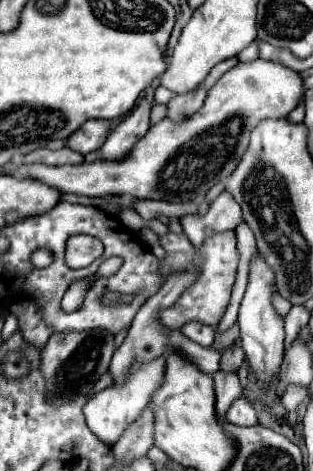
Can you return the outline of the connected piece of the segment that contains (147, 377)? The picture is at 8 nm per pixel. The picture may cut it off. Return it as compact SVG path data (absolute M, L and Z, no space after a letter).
M155 357L147 363L137 363L121 385L111 385L111 387L95 393L85 403L83 413L85 413L89 429L107 445L117 443L117 439L121 437L125 427L129 427L129 423L133 423L133 419L141 413L141 409L145 409L145 405L149 403L149 399L157 391L157 387L161 387L163 377L165 377L165 359L163 357Z

